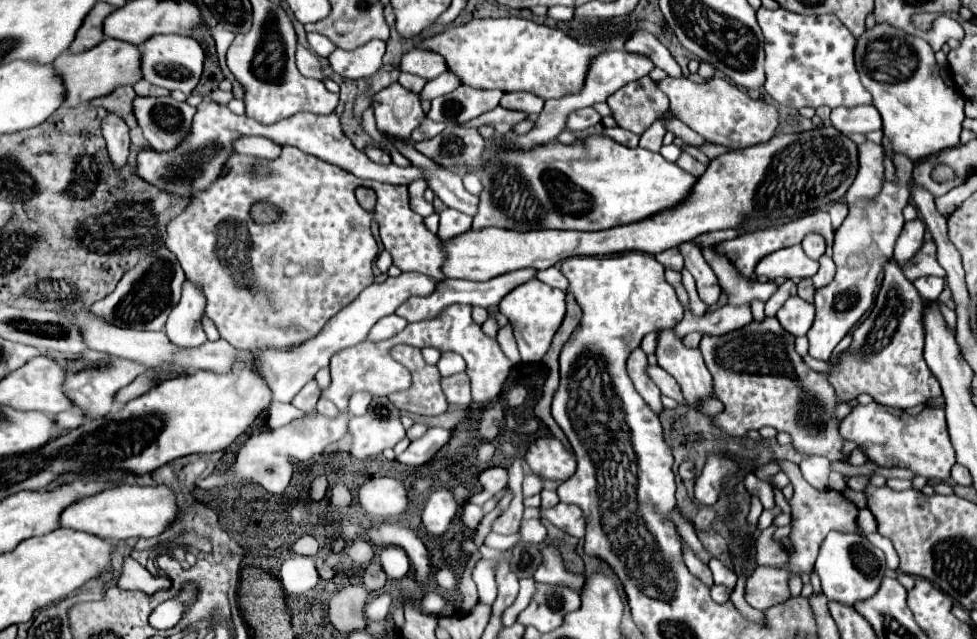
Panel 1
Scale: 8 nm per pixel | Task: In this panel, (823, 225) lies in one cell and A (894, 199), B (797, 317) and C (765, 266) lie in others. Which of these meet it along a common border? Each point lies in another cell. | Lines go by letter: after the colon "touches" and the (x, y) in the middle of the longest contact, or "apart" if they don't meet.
A: touches (834, 238)
B: apart
C: touches (773, 252)

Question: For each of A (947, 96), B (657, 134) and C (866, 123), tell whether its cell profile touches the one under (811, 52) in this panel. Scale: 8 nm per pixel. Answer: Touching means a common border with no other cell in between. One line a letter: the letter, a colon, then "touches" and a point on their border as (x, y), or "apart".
A: touches (858, 73)
B: apart
C: touches (851, 106)

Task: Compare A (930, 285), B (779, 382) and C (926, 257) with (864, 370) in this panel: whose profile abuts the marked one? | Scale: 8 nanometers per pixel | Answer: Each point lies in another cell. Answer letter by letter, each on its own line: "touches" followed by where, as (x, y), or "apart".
A: touches (918, 292)
B: touches (832, 386)
C: touches (903, 274)

